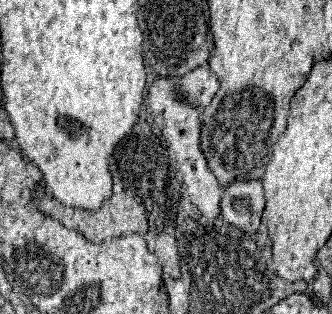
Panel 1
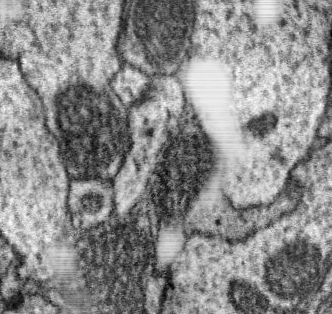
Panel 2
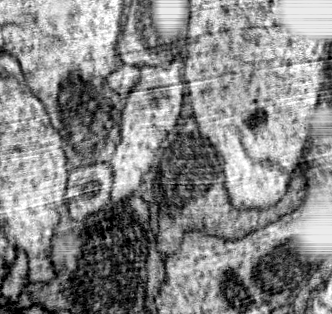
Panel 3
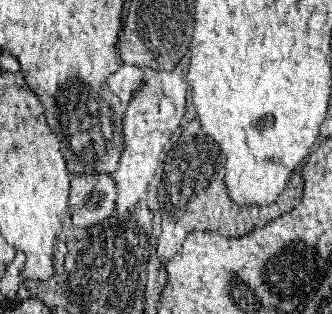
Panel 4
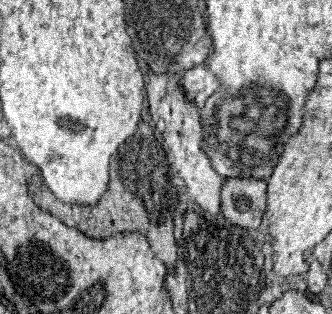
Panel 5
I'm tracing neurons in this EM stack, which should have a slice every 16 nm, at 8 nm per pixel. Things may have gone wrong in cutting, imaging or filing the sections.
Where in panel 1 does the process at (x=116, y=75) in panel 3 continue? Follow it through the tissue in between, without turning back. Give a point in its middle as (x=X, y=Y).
(x=198, y=87)

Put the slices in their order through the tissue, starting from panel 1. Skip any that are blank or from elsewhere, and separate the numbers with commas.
1, 2, 5, 4, 3

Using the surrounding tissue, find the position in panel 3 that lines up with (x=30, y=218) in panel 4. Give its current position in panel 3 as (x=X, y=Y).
(x=29, y=214)

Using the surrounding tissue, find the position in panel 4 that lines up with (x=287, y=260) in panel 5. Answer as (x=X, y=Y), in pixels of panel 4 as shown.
(x=40, y=264)

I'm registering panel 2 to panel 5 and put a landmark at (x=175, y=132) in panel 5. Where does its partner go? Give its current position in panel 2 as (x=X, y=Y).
(x=155, y=130)

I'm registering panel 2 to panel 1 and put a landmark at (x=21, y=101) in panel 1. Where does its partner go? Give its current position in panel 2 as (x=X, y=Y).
(x=310, y=101)

